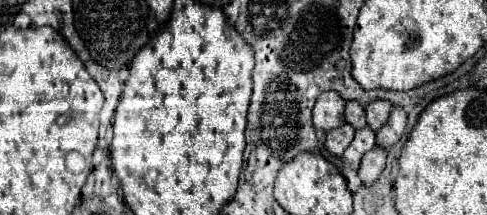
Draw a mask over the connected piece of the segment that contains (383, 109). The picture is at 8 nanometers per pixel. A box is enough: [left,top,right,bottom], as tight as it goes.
[366,99,392,131]

